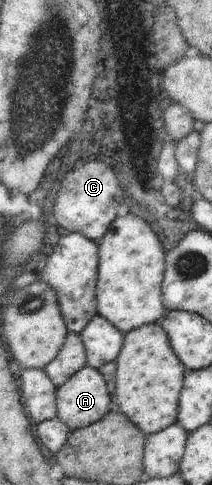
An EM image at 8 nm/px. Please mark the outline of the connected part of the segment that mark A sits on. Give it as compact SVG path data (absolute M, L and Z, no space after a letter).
M86 365L57 387L56 418L71 431L90 426L110 412L111 397L99 369Z

